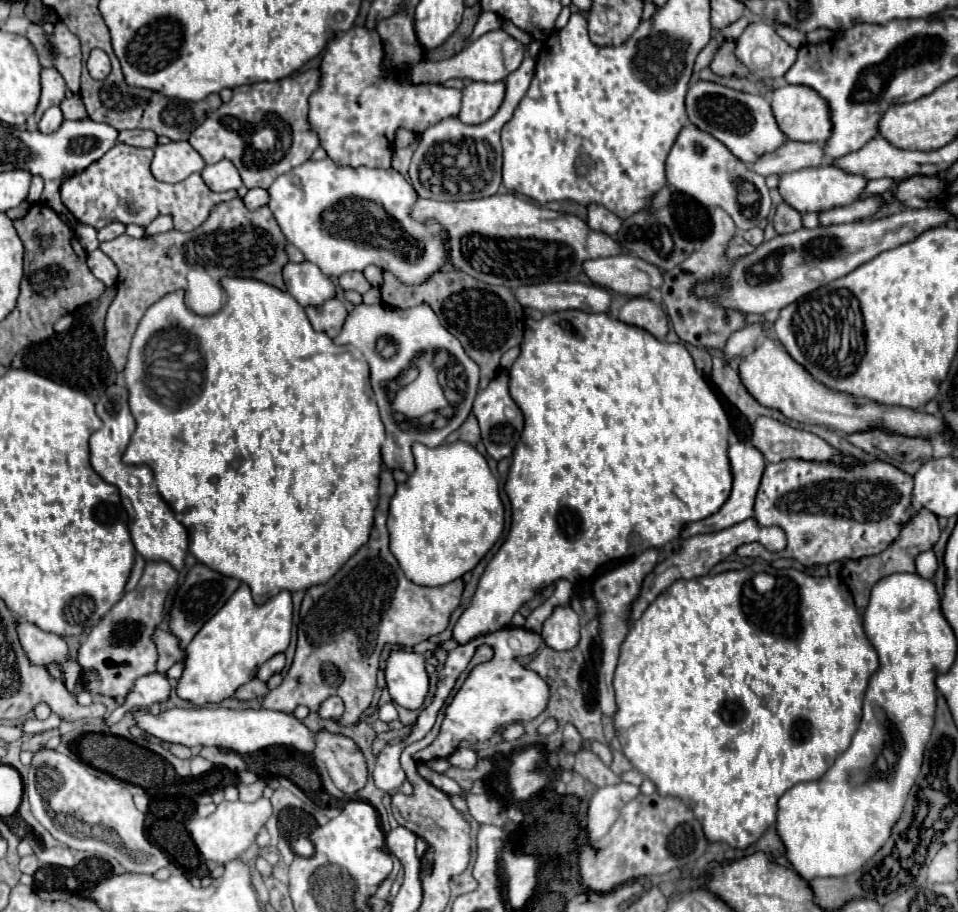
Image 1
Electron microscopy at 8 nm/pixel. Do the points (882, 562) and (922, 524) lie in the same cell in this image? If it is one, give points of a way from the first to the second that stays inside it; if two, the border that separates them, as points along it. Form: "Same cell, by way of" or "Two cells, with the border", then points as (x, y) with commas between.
Same cell, by way of (885, 556)

